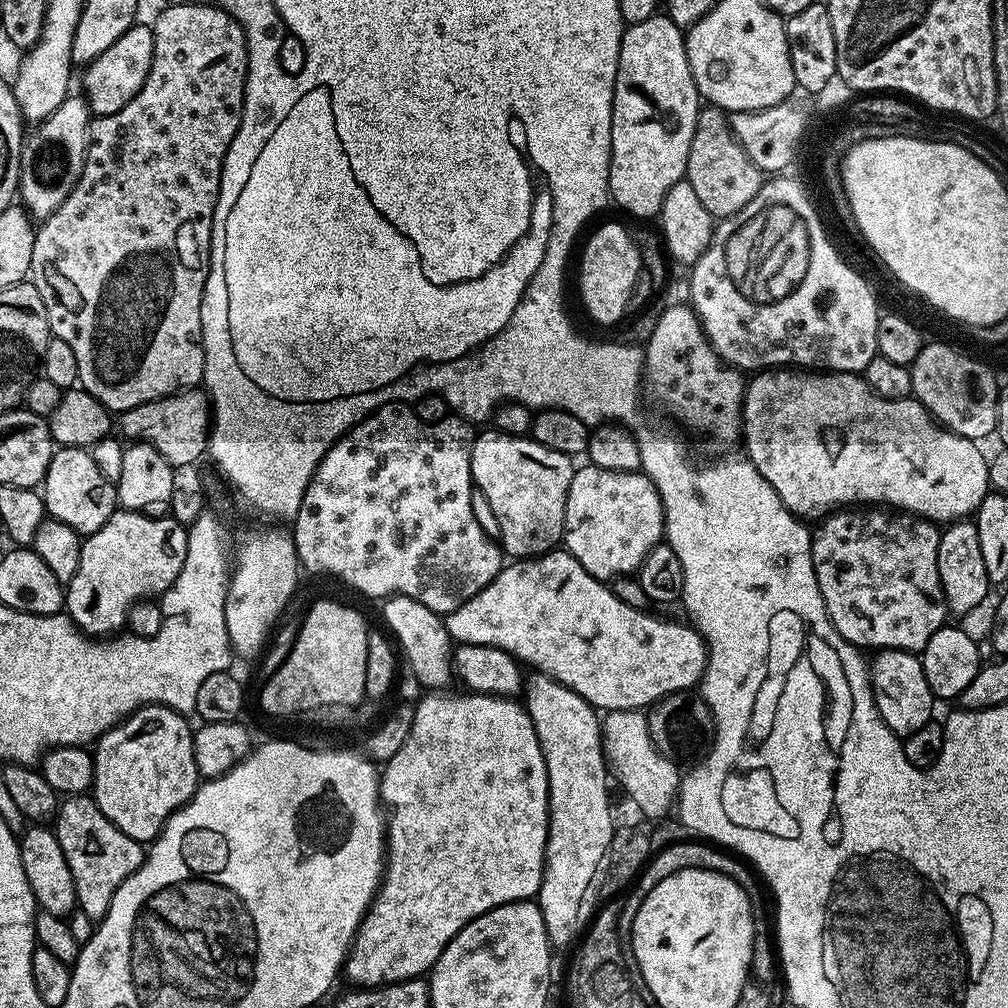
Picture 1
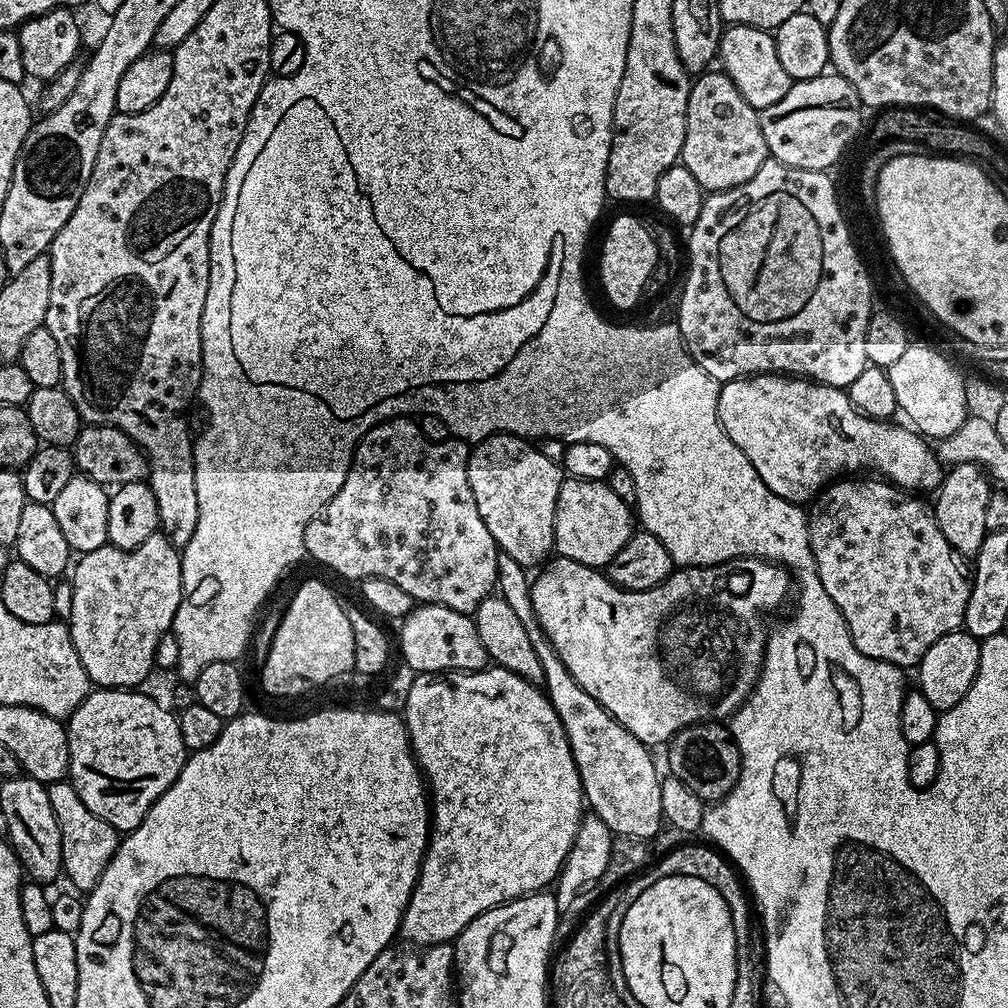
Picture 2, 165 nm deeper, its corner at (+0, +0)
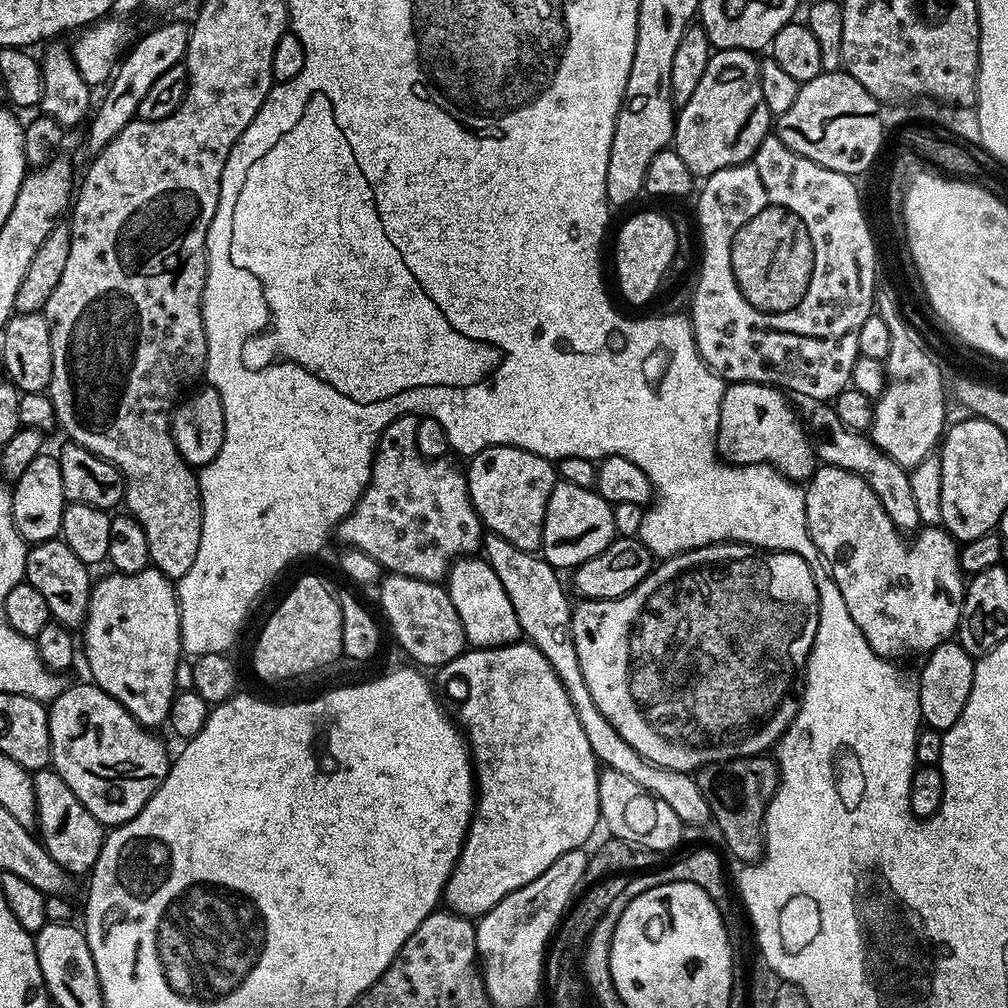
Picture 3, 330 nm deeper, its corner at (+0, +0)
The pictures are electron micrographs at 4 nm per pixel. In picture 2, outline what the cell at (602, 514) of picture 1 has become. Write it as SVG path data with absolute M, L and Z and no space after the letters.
M565 478L561 482L554 522L555 551L559 555L600 570L611 564L633 531L633 505L622 502L605 481Z

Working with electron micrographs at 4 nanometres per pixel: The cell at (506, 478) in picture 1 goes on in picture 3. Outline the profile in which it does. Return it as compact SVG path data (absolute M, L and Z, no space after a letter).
M495 444L471 457L466 464L468 493L481 525L491 535L514 542L518 550L536 554L541 551L546 502L558 483L553 461L525 448Z

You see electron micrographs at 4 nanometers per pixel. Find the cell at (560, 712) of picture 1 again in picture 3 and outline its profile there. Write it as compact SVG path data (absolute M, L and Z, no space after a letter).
M476 554L457 560L448 570L446 587L454 610L458 610L458 618L462 618L464 639L472 648L497 648L521 639L514 606L487 560Z

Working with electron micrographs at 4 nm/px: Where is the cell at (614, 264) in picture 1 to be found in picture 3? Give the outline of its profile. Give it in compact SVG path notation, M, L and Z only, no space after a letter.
M636 212L616 236L616 284L628 304L648 304L656 296L664 275L669 275L676 253L673 217L660 212Z

